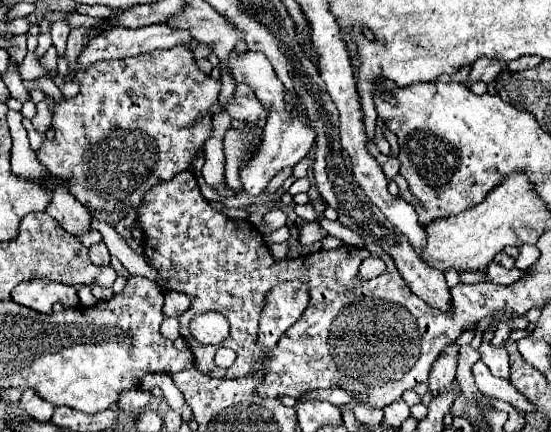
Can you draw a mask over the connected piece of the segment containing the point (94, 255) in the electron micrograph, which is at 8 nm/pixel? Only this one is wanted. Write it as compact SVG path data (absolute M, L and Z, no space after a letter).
M97 242L89 248L89 258L93 264L97 266L103 266L103 264L109 264L109 252L107 252L107 246L105 242Z

